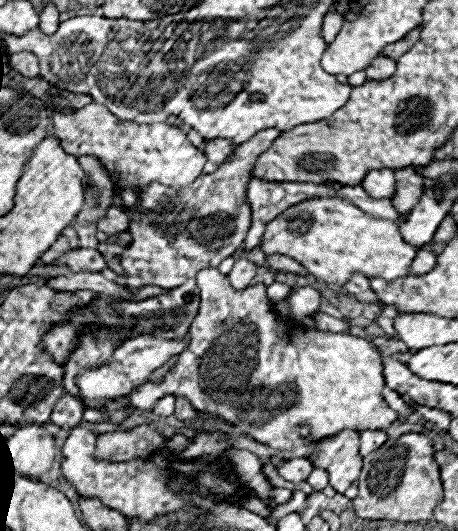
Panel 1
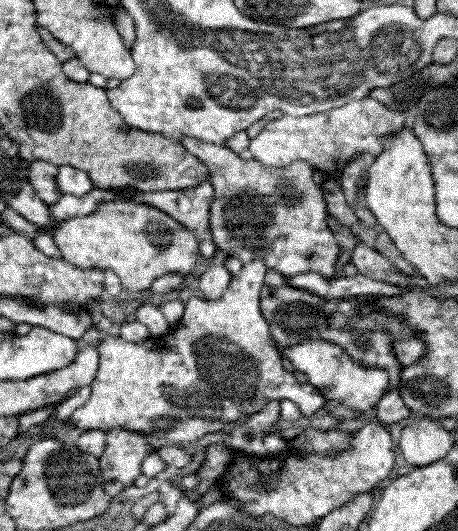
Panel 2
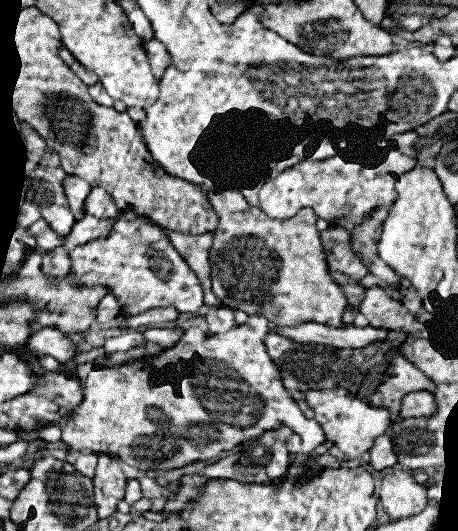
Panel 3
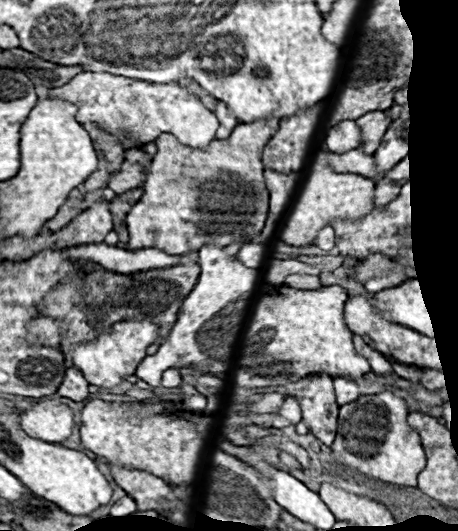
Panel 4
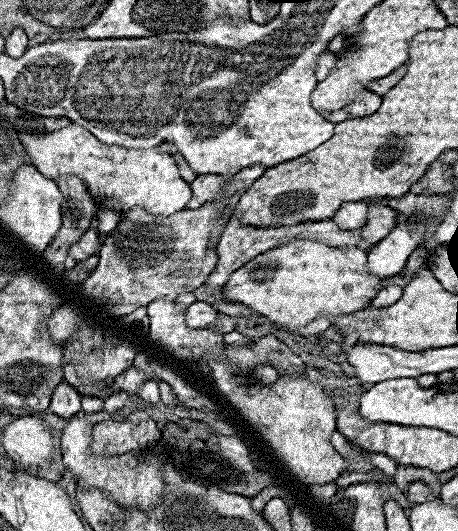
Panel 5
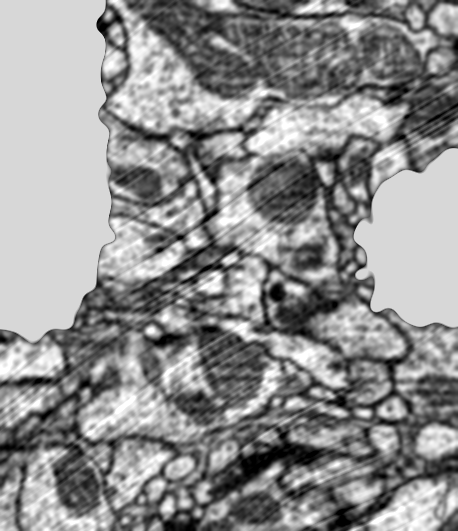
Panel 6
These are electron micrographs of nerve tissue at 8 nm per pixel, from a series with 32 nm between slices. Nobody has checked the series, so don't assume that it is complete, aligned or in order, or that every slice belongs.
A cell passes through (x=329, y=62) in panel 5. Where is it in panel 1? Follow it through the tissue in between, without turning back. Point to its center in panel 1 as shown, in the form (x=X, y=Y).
(x=333, y=22)

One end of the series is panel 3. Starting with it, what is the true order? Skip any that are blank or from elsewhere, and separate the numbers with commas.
3, 4, 2, 1, 5, 6

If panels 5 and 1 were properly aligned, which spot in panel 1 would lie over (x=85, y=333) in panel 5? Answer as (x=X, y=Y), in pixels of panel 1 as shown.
(x=91, y=353)

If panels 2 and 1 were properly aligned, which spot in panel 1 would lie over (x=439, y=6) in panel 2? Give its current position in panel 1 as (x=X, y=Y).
(x=36, y=20)

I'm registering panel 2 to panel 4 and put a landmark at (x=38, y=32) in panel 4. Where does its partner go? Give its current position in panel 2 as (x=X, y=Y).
(x=412, y=46)

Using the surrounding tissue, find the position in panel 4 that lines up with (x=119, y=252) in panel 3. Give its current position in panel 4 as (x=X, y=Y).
(x=323, y=186)

